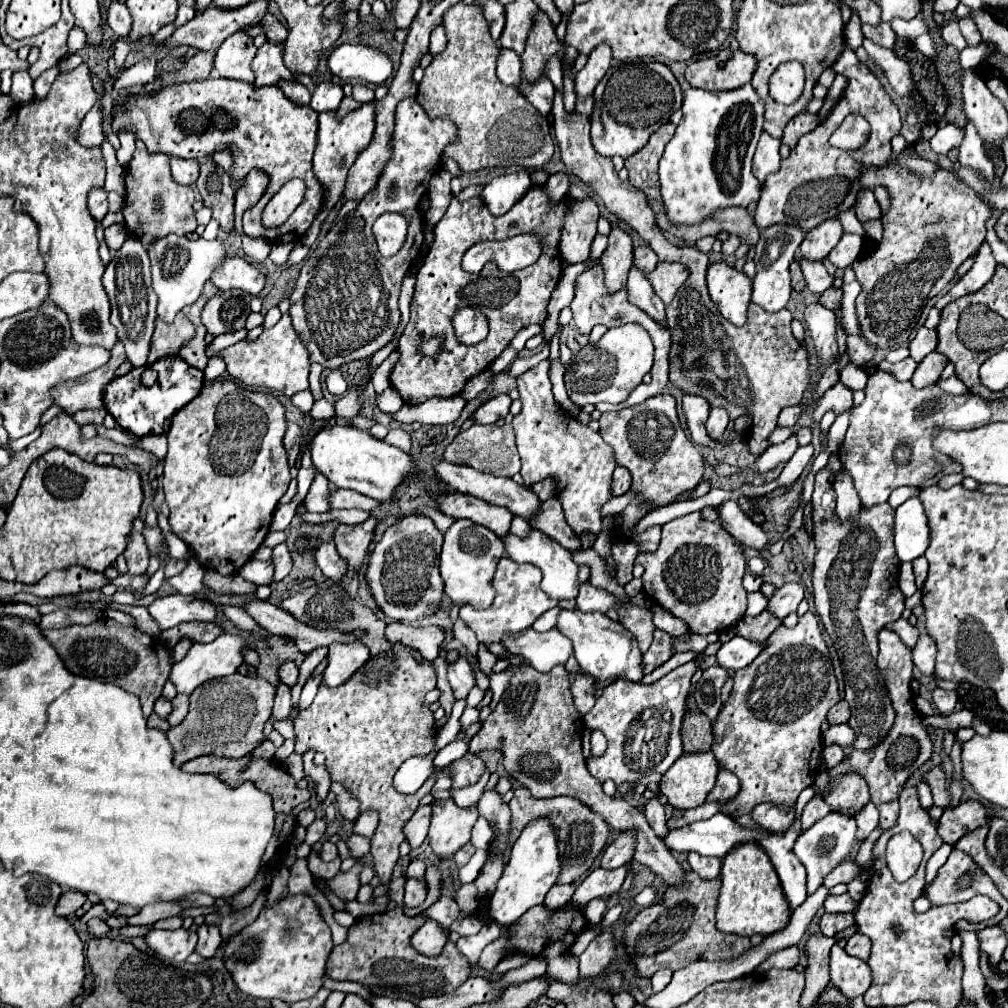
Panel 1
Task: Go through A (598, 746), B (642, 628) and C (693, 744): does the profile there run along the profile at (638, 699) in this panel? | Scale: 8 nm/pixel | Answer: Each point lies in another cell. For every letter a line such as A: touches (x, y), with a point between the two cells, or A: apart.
A: touches (606, 741)
B: apart
C: touches (680, 732)

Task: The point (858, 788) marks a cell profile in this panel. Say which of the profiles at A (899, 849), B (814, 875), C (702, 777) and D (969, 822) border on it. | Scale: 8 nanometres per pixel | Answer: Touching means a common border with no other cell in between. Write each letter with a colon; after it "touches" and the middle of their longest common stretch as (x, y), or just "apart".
A: apart
B: touches (842, 814)
C: apart
D: apart

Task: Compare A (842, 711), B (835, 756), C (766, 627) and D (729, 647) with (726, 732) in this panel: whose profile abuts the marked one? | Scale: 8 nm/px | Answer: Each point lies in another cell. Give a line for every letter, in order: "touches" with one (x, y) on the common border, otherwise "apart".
A: touches (832, 707)
B: touches (822, 752)
C: touches (772, 632)
D: touches (754, 658)

